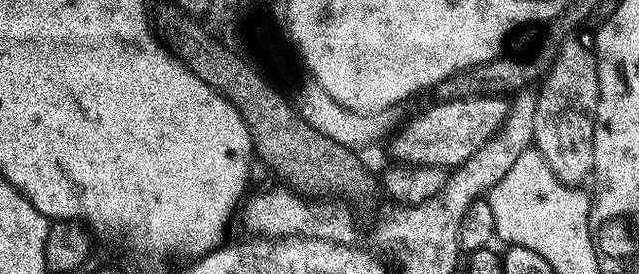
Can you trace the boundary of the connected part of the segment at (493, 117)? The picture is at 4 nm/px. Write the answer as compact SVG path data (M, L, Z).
M502 97L466 98L456 102L440 101L412 122L398 127L399 135L391 142L391 154L396 163L417 166L442 166L469 160L499 131L507 116L508 103Z

